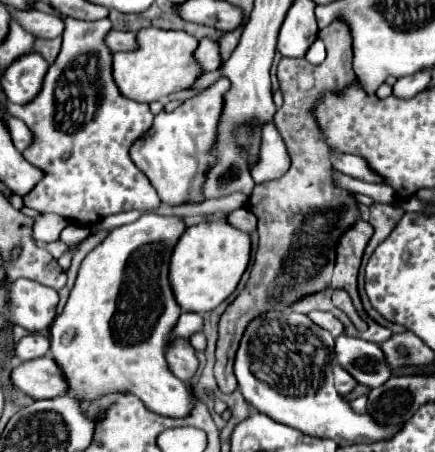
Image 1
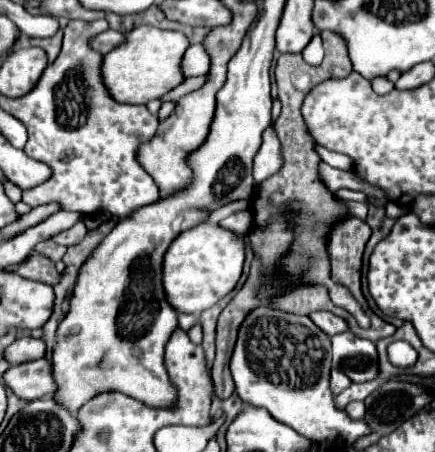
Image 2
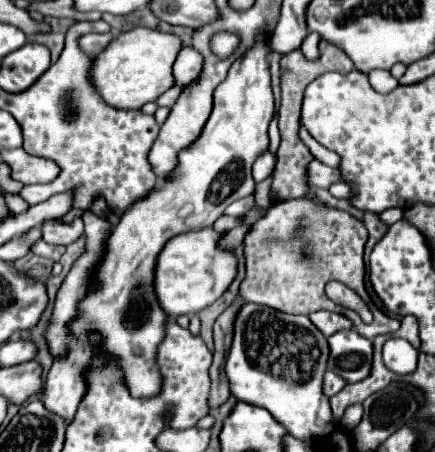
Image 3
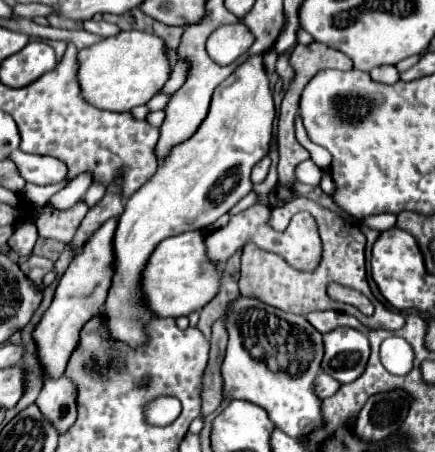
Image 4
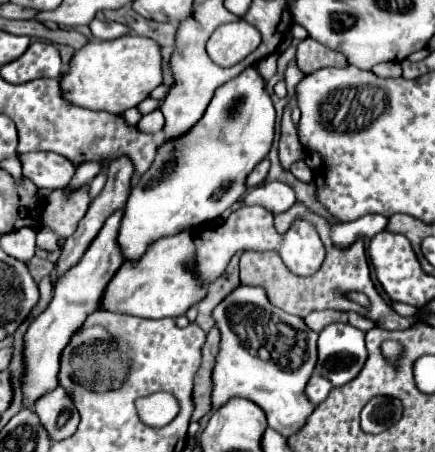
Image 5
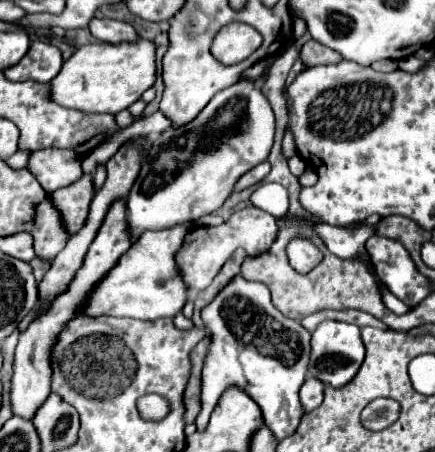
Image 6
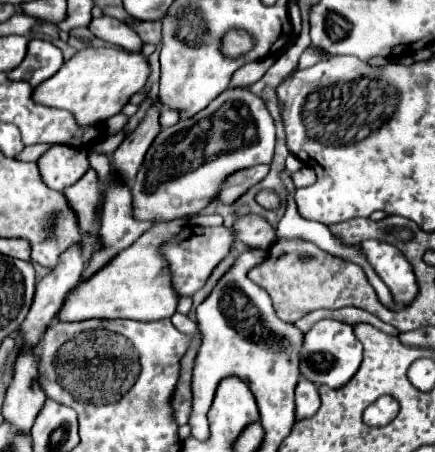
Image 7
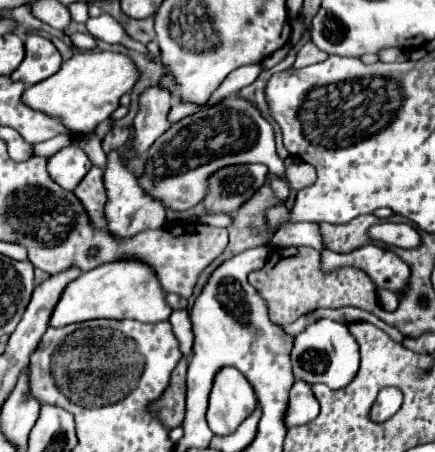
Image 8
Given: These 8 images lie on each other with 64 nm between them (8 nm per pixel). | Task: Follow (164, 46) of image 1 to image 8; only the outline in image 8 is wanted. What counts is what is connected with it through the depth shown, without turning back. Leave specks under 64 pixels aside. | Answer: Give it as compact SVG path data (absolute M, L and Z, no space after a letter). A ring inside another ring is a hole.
M80 52L64 62L54 76L26 88L22 102L32 110L60 118L72 134L90 134L100 122L110 118L118 108L120 96L126 94L136 80L138 70L128 56L114 52Z

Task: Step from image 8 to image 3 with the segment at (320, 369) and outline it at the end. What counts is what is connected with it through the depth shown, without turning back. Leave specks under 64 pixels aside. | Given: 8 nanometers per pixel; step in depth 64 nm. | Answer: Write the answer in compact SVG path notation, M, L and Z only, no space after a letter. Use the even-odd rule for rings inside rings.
M340 330L328 336L330 356L328 370L342 376L346 382L358 382L370 374L372 342L356 330Z

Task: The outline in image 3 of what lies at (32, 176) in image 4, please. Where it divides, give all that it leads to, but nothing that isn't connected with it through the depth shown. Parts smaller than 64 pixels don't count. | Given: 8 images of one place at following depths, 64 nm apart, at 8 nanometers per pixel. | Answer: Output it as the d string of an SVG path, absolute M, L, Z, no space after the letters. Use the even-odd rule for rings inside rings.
M22 148L4 152L2 160L12 168L12 178L22 184L42 184L52 182L60 174L60 168L54 160L36 158L26 154Z

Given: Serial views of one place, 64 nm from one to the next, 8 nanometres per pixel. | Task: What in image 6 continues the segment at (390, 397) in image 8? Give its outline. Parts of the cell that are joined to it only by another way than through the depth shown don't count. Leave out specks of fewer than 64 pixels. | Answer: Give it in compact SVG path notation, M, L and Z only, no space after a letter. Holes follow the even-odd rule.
M376 398L362 410L362 424L368 430L388 428L394 420L398 420L400 404L392 398Z

